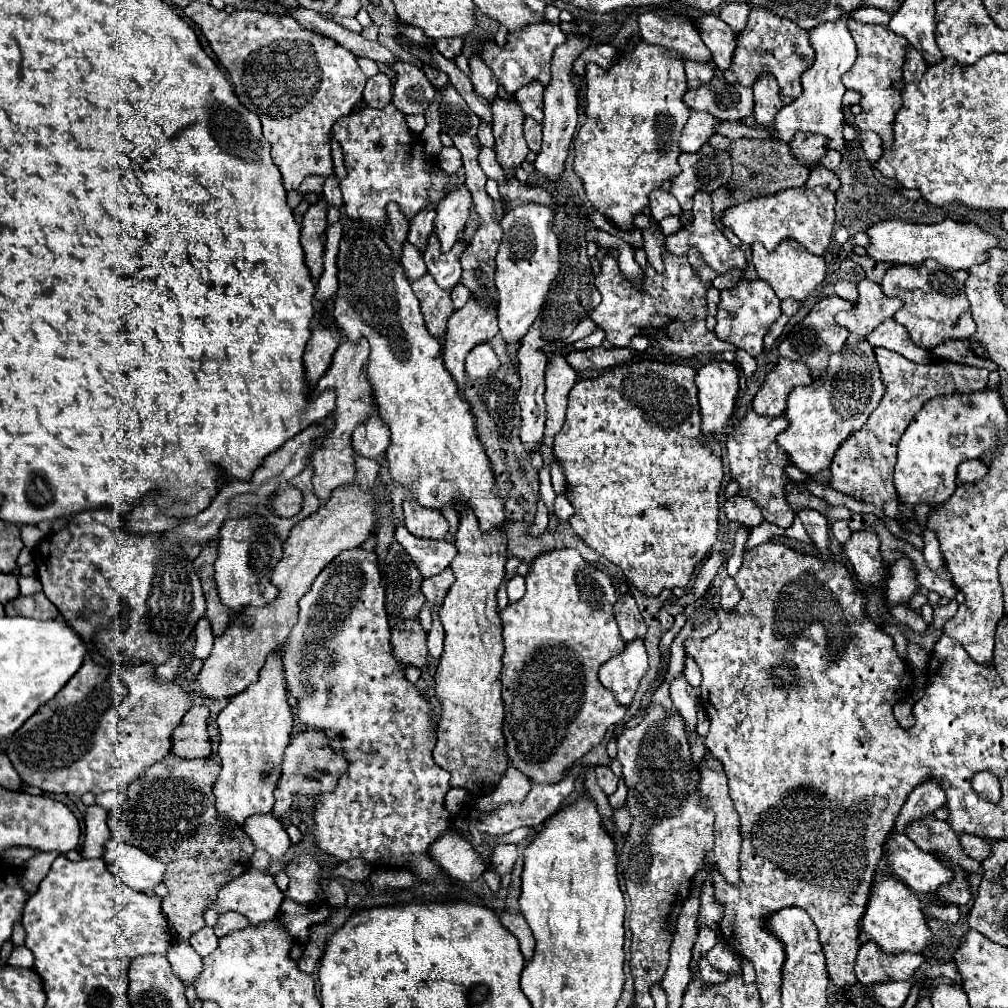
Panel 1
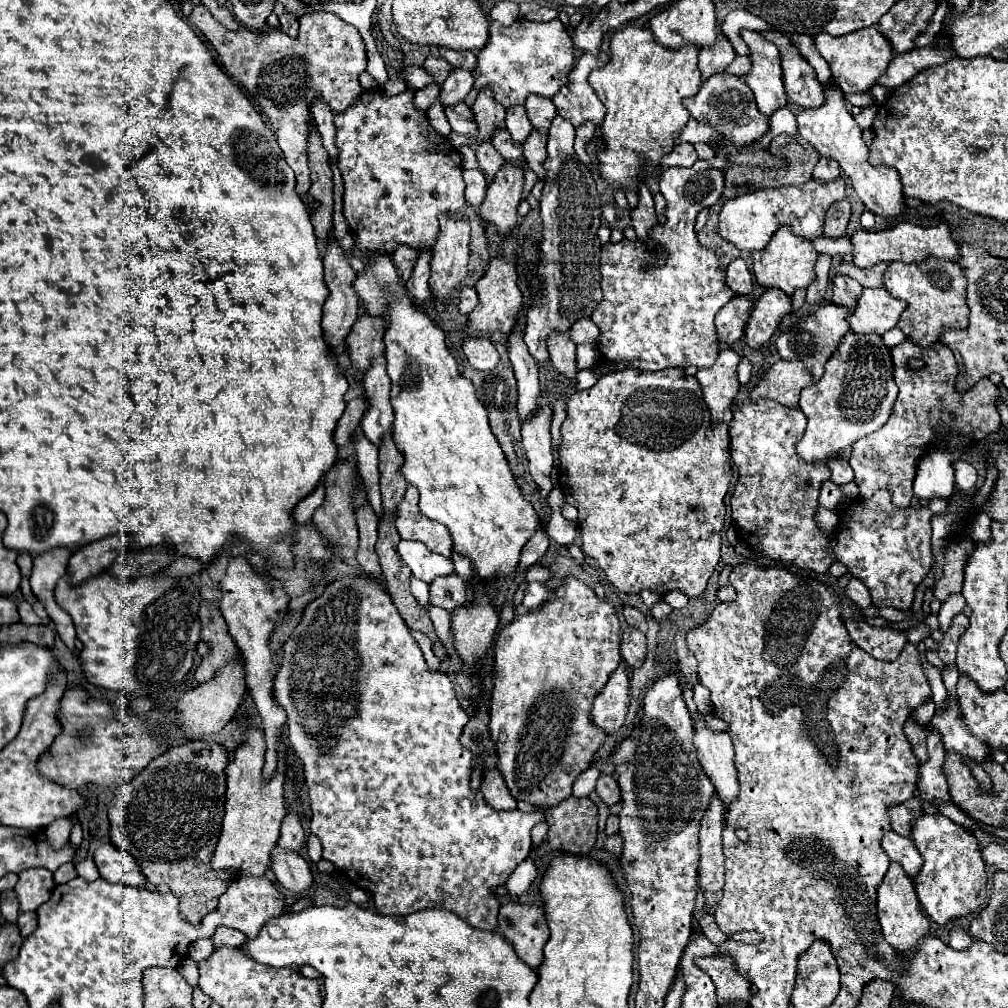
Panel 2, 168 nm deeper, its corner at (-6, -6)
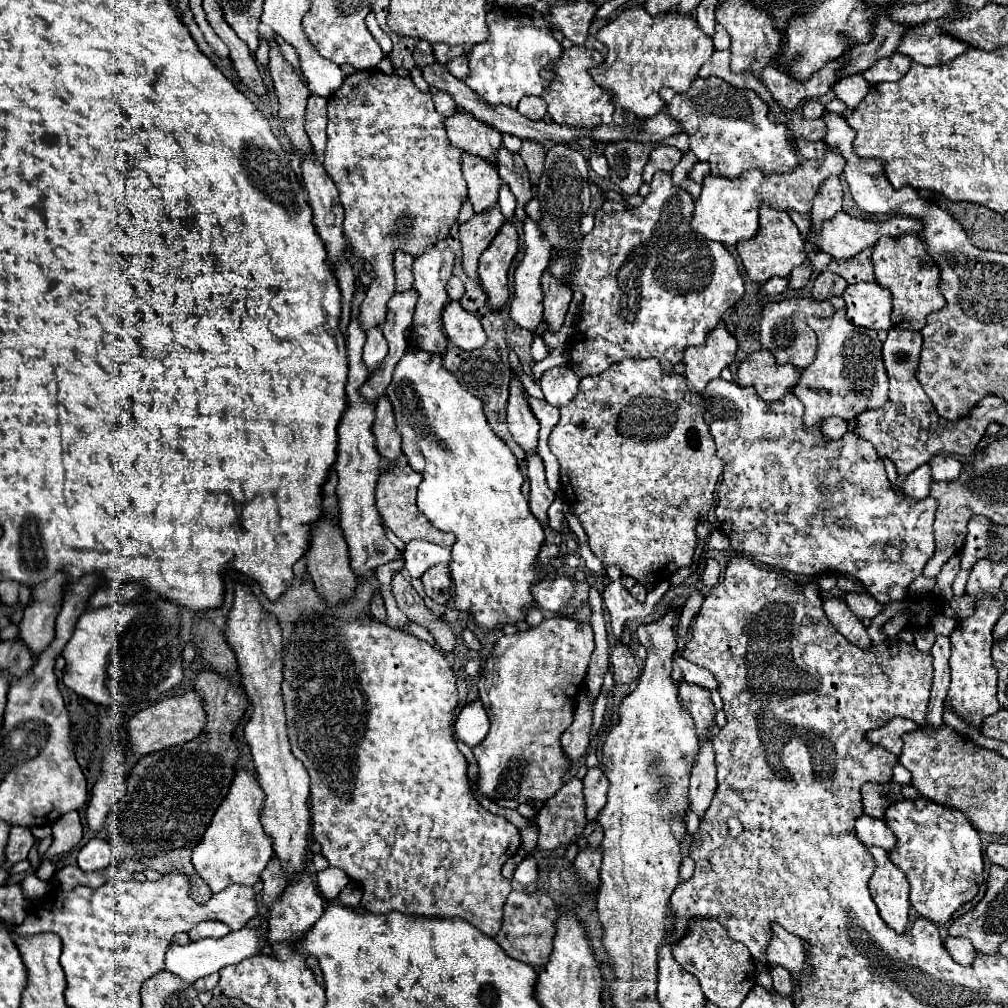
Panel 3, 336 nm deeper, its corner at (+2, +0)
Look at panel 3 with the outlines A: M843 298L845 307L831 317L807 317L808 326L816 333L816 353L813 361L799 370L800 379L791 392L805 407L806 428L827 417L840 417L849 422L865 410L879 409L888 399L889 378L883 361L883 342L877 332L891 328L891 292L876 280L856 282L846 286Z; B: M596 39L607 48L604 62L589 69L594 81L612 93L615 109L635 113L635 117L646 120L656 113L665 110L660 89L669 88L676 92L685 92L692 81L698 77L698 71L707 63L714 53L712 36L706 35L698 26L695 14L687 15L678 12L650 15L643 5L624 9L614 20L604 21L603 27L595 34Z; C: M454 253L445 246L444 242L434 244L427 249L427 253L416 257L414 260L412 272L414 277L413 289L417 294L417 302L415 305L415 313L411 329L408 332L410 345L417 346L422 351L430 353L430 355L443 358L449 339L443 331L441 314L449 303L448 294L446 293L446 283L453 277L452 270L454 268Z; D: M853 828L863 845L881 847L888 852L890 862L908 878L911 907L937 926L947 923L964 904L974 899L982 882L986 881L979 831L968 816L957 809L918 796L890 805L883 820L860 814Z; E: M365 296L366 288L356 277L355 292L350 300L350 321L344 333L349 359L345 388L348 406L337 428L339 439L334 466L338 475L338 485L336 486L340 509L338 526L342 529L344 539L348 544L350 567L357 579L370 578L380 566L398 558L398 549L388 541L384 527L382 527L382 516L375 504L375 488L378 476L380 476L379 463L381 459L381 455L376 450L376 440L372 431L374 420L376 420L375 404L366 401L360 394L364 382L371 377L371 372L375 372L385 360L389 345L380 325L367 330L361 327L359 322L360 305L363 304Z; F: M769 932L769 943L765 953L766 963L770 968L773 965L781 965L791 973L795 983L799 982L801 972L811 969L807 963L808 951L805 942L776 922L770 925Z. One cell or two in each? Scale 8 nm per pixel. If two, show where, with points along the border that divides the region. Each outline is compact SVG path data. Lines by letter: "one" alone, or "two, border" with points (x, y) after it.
A: two, border (846, 307), (846, 317), (851, 322), (877, 331)
B: one
C: one
D: two, border (883, 820), (888, 827), (888, 831), (895, 839), (895, 843), (888, 852)
E: two, border (365, 330), (362, 359), (370, 372)
F: one

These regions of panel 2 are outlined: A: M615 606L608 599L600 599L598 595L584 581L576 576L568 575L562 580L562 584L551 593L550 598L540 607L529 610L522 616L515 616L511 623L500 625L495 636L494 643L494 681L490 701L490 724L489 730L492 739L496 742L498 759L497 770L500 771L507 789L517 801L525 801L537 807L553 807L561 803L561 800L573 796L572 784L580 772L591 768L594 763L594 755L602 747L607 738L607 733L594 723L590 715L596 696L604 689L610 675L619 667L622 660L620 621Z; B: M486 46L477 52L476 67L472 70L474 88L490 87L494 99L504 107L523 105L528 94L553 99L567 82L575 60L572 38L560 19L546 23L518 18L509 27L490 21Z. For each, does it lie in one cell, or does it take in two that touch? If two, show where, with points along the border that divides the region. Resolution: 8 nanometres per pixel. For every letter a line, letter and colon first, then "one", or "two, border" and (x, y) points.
A: one
B: one

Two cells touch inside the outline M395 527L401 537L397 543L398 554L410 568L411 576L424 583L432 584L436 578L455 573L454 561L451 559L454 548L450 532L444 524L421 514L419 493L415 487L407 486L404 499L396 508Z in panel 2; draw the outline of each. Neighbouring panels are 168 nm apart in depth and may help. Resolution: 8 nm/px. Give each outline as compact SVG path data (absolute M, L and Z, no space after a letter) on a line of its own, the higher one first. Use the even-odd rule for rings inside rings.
M407 486L404 499L396 508L395 527L401 540L420 541L433 553L452 558L454 548L450 532L444 524L421 514L415 487Z
M400 540L397 548L400 558L410 568L411 576L424 583L432 584L436 578L455 573L450 557L433 553L420 541Z

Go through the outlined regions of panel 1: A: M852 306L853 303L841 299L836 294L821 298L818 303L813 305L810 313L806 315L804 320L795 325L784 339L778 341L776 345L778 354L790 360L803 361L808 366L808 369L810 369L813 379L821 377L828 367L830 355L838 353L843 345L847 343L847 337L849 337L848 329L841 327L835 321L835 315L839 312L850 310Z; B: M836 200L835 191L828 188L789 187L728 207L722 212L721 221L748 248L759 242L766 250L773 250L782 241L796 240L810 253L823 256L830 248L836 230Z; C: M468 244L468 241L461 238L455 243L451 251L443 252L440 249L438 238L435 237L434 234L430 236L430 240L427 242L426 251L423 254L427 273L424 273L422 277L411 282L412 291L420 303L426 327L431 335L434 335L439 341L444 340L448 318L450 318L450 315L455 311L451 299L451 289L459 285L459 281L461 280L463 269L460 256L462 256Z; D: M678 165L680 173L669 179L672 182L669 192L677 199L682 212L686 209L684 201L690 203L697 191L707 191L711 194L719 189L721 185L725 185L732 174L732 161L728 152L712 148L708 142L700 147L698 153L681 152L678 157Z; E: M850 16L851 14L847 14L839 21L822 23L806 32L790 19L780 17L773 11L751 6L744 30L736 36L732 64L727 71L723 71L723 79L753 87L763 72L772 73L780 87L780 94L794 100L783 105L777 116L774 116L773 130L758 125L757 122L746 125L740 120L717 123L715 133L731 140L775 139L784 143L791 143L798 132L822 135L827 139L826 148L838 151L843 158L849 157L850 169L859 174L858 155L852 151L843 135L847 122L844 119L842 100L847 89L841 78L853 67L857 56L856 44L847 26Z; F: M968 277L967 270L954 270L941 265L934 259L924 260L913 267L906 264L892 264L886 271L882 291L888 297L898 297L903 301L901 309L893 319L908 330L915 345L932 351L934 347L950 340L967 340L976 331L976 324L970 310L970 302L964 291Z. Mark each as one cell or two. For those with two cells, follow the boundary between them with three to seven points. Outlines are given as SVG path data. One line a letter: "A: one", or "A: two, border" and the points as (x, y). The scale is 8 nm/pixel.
A: one
B: one
C: two, border (427, 271), (440, 286), (450, 290)
D: one
E: two, border (809, 32), (808, 39), (813, 49), (814, 59), (800, 77), (801, 92), (793, 98)
F: one

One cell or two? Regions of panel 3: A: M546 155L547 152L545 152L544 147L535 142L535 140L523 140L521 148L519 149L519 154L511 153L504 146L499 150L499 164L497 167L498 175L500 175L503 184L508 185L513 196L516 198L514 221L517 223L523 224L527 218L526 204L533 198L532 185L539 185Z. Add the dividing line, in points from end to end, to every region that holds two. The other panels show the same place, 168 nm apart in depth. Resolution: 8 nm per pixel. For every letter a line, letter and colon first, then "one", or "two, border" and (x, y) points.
A: two, border (519, 154), (527, 171), (528, 180), (532, 184)

